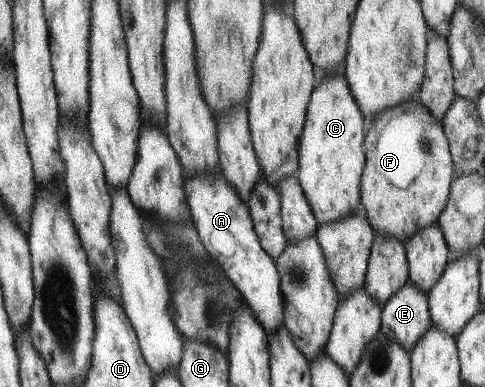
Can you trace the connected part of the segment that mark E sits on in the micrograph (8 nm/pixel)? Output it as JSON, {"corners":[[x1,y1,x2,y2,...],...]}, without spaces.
{"corners":[[409,280,382,304,379,332,407,351,431,324,427,294]]}

